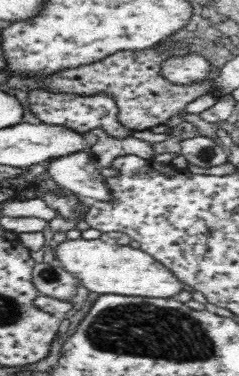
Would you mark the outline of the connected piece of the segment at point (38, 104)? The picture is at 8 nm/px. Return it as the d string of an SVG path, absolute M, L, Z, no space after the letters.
M36 88L27 91L29 112L33 113L41 124L70 128L73 133L88 135L93 130L103 130L114 140L123 140L132 135L131 128L119 122L118 106L114 96L106 92L97 94L75 94L74 92L54 92L48 88Z

